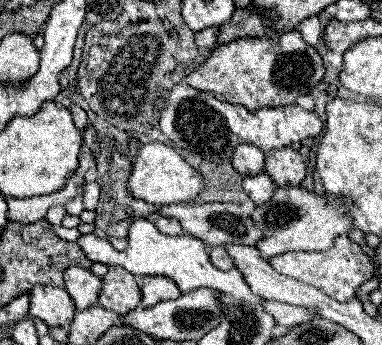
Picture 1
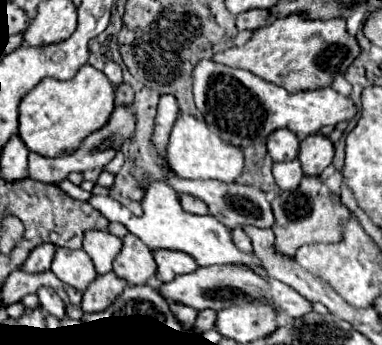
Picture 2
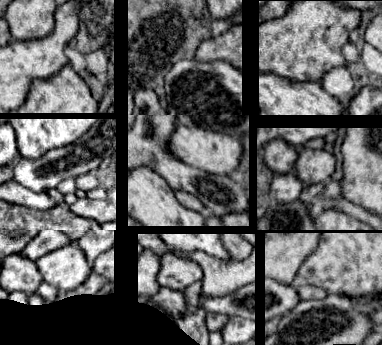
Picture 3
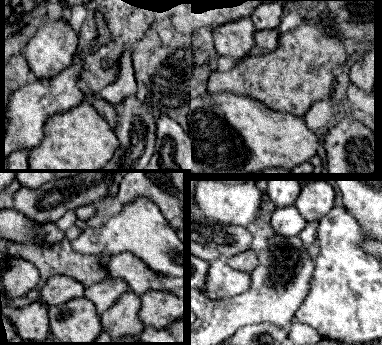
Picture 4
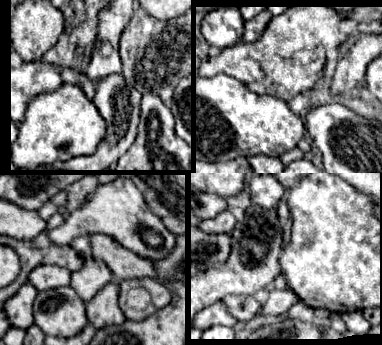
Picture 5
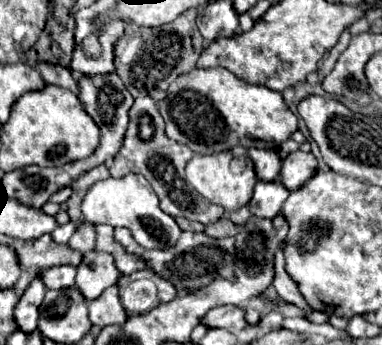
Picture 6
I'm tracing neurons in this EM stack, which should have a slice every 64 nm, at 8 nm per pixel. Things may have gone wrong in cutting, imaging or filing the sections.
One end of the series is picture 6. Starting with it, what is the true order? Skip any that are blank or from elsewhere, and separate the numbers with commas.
6, 5, 4, 3, 2, 1

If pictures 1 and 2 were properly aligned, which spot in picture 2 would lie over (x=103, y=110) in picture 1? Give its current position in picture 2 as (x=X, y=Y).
(x=136, y=76)

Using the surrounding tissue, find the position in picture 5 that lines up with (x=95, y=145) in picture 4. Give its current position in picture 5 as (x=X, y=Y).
(x=78, y=130)

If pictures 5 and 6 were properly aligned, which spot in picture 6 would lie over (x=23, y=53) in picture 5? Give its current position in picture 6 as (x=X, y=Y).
(x=3, y=51)

